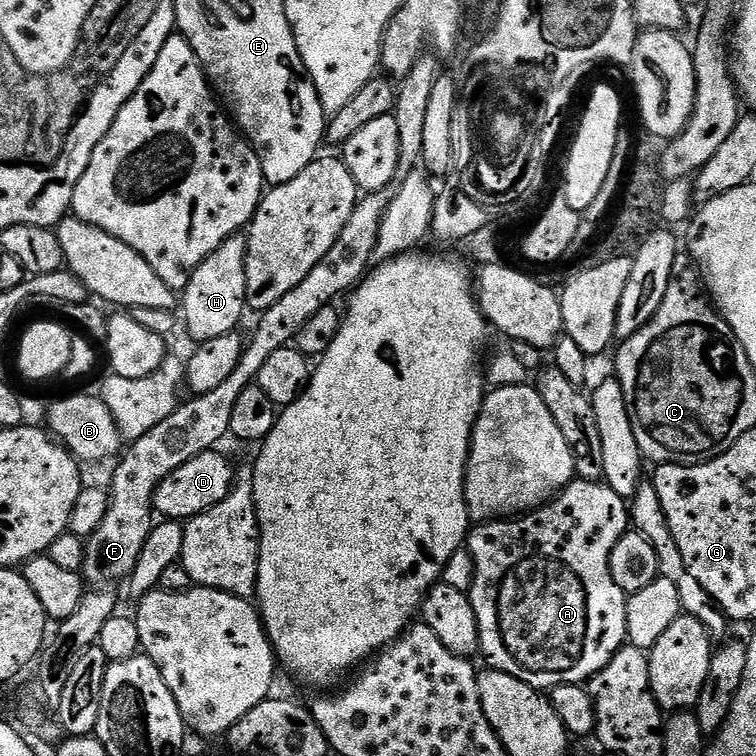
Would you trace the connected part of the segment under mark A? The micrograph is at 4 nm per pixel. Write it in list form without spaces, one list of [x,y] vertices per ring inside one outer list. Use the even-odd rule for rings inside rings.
[[[579,478],[573,479],[572,483],[567,484],[556,499],[548,501],[544,507],[538,508],[534,512],[529,512],[519,518],[477,523],[468,533],[466,552],[472,555],[472,564],[476,567],[476,573],[472,576],[470,599],[472,614],[478,622],[480,631],[479,655],[488,659],[487,667],[497,672],[510,674],[537,690],[551,690],[563,684],[583,685],[598,675],[614,658],[616,651],[625,647],[628,639],[626,634],[628,596],[616,585],[610,574],[610,554],[629,528],[630,508],[625,497],[614,494],[614,490],[610,490],[610,486],[601,481]]]

